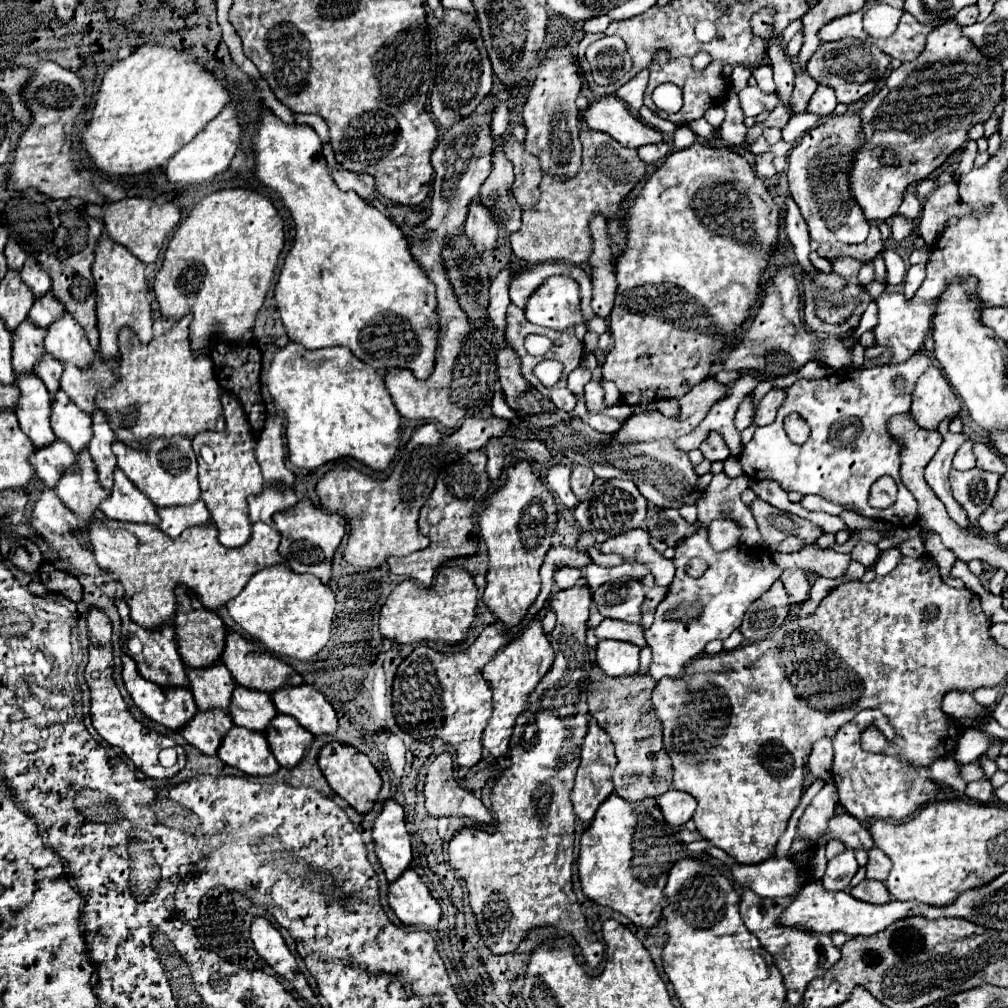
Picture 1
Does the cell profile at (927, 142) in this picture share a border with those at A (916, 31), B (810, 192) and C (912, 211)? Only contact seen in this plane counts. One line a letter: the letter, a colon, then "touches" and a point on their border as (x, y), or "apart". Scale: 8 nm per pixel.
A: touches (923, 48)
B: touches (850, 170)
C: touches (901, 202)

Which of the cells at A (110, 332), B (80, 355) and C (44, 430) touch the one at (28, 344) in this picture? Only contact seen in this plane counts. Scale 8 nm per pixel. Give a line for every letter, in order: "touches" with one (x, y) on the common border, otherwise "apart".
A: apart
B: touches (43, 340)
C: touches (24, 374)

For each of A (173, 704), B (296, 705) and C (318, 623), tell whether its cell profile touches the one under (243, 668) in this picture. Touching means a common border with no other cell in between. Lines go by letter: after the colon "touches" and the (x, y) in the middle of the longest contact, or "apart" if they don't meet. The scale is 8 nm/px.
A: apart
B: touches (286, 685)
C: touches (273, 653)

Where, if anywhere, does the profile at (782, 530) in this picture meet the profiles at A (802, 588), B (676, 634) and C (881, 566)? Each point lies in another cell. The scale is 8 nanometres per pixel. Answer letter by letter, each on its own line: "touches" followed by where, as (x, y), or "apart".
A: apart
B: touches (766, 548)
C: apart

